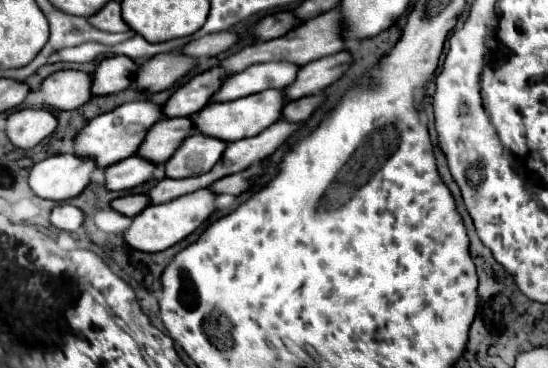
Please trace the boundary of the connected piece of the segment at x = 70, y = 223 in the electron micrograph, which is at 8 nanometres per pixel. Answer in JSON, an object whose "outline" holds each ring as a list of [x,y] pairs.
{"outline":[[[70,204],[54,206],[52,212],[50,212],[50,224],[60,228],[60,230],[66,230],[66,232],[72,232],[72,230],[80,228],[82,220],[84,220],[84,214]]]}

